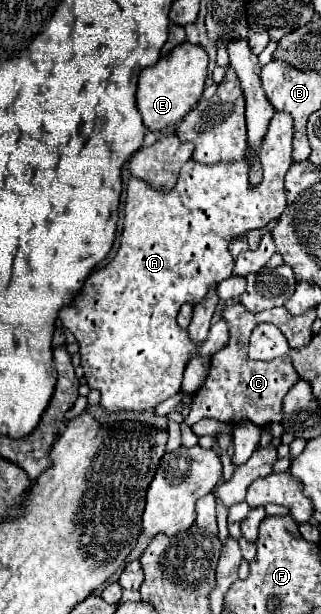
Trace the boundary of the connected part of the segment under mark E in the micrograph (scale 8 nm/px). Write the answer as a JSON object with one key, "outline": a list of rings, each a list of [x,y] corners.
{"outline":[[[185,41],[171,51],[169,59],[159,59],[157,65],[147,67],[139,73],[137,107],[141,111],[147,129],[159,131],[163,127],[175,127],[191,111],[191,107],[203,95],[203,85],[207,79],[207,63],[209,57],[205,49],[201,45]]]}

